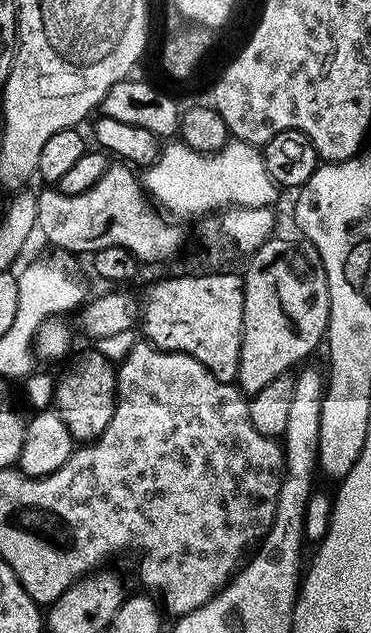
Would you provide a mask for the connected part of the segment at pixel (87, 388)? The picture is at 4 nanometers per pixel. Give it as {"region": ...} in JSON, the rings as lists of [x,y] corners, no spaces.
{"region":[[[89,349],[80,354],[55,382],[55,410],[66,423],[75,442],[92,442],[113,420],[116,404],[116,370],[113,362],[100,351]]]}

